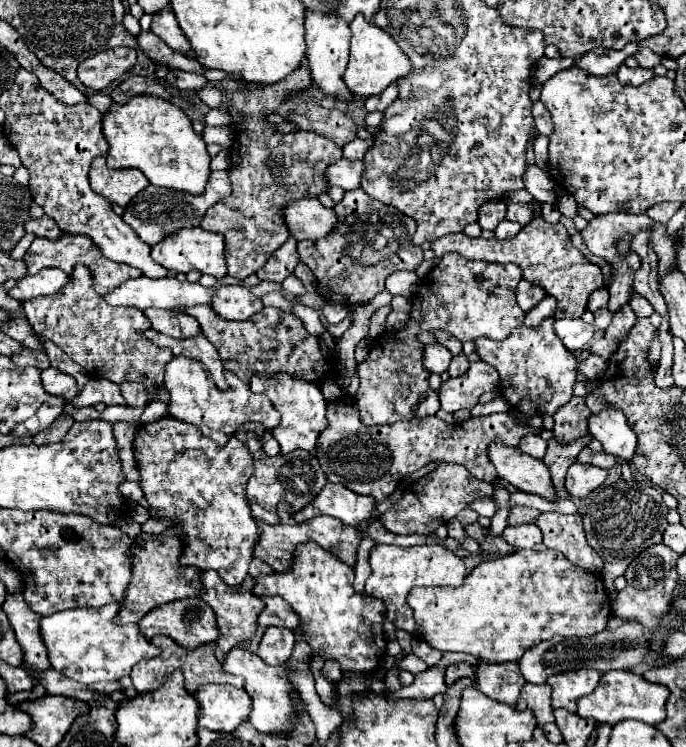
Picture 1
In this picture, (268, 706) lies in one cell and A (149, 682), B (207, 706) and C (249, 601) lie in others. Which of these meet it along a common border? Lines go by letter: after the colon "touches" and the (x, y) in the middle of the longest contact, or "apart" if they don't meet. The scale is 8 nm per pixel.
A: touches (233, 674)
B: touches (250, 702)
C: touches (231, 649)

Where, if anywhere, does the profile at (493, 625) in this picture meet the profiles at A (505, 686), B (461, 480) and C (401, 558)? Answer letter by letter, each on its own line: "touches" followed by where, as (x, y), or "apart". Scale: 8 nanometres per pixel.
A: touches (499, 662)
B: apart
C: touches (427, 586)

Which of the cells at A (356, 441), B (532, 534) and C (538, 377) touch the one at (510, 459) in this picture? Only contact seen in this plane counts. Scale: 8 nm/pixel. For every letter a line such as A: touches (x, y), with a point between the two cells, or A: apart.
A: touches (488, 455)
B: apart
C: apart

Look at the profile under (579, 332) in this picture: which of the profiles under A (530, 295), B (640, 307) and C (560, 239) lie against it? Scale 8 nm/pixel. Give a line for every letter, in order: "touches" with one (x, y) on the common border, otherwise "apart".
A: apart
B: apart
C: touches (567, 318)

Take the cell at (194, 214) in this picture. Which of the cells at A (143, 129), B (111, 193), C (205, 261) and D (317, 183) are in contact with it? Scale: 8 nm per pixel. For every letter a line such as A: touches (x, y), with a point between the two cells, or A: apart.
A: touches (183, 190)
B: touches (136, 195)
C: touches (174, 232)
D: touches (221, 200)

